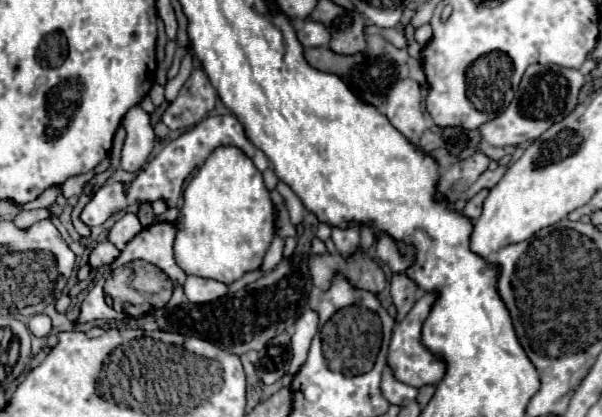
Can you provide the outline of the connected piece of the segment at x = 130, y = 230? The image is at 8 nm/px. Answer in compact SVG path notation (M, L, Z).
M125 213L125 215L109 229L107 241L113 243L117 249L123 249L123 247L127 245L127 241L131 241L141 229L143 229L143 227L141 227L137 215Z

